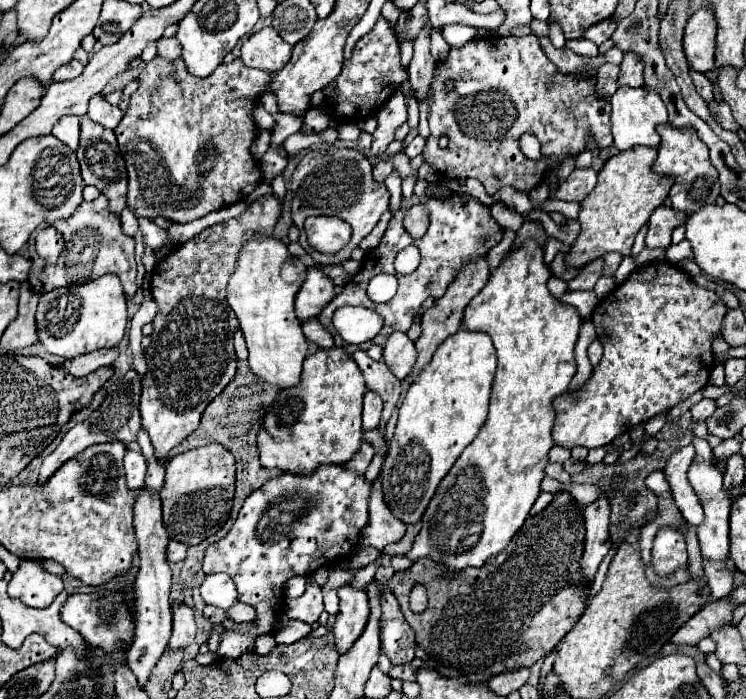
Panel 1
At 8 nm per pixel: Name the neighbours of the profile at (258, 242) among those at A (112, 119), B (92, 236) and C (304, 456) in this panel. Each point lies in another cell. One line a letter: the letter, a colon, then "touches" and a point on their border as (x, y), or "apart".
A: apart
B: apart
C: touches (300, 376)

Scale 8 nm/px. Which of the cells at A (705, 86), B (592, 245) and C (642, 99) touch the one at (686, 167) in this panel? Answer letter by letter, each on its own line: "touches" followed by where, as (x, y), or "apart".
A: apart
B: touches (662, 174)
C: touches (658, 133)

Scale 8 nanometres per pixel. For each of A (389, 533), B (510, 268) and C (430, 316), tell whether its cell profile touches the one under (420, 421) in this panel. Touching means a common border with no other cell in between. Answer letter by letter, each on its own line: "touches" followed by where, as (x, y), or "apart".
A: touches (388, 504)
B: touches (484, 420)
C: touches (434, 353)

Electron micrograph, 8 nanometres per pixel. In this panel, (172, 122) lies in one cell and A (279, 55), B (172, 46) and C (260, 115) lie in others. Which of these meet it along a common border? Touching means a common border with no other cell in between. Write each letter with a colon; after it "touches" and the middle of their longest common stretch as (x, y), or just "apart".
A: touches (255, 67)
B: touches (168, 59)
C: touches (253, 117)

